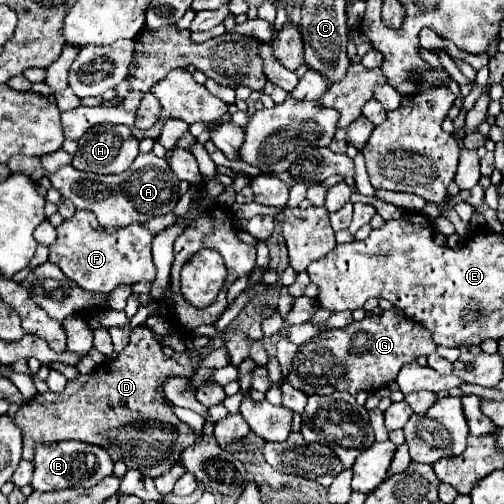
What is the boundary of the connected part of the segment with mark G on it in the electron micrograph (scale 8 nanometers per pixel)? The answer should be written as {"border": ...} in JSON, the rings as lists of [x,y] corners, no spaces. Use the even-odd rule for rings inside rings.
{"border":[[[384,311],[382,315],[370,315],[364,321],[354,321],[344,329],[330,329],[302,343],[286,379],[292,383],[292,387],[304,391],[306,395],[330,395],[334,391],[348,391],[352,395],[356,395],[358,391],[374,393],[394,381],[402,365],[416,361],[420,355],[430,355],[434,349],[436,343],[430,331],[406,317],[396,315],[394,311]]]}

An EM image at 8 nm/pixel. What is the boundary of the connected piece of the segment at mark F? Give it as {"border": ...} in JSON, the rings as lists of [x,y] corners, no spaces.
{"border":[[[76,211],[74,217],[66,219],[58,229],[58,237],[56,241],[50,245],[50,263],[58,265],[66,277],[70,277],[78,287],[86,289],[86,291],[102,291],[102,293],[110,293],[116,285],[134,285],[138,281],[154,281],[154,263],[152,263],[152,239],[154,235],[150,231],[146,231],[142,225],[134,223],[128,227],[122,227],[118,231],[106,231],[98,225],[98,221],[94,219],[94,215],[90,215],[90,211]]]}

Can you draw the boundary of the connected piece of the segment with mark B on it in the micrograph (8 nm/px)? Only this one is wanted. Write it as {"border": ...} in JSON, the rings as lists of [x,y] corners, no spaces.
{"border":[[[58,441],[58,443],[40,443],[34,455],[34,491],[56,491],[68,487],[90,489],[98,485],[104,477],[112,475],[114,461],[110,455],[96,445],[88,445],[82,441]]]}

